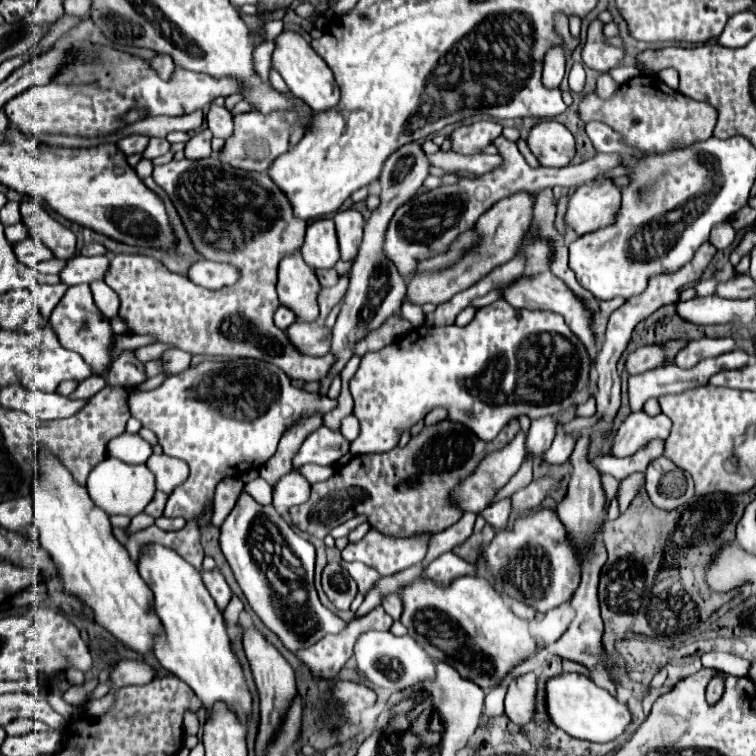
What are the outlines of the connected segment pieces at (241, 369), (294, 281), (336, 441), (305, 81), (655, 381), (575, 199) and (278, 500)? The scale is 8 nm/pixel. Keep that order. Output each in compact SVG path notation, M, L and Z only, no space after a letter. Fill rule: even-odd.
M240 358L222 362L204 360L198 366L190 366L176 376L168 376L162 386L150 392L132 390L128 404L132 408L132 416L138 418L142 426L156 432L164 454L180 458L190 466L190 476L186 478L186 482L168 496L164 516L182 516L186 520L192 520L192 516L198 516L202 512L208 498L214 496L214 488L220 480L228 476L244 476L244 472L248 472L250 468L262 468L276 452L282 432L292 426L296 416L312 412L312 408L320 408L320 412L326 414L338 406L338 400L316 400L312 392L294 388L290 380L286 380L284 372L280 372L280 368L276 368L274 364Z
M300 252L286 254L278 268L278 298L282 306L292 308L300 322L314 322L318 316L320 284L316 272L304 262Z
M320 426L316 432L312 432L302 442L292 464L298 468L304 464L332 466L348 452L348 448L350 448L350 442L338 430L330 430L326 426Z
M282 32L274 42L276 42L276 50L272 54L272 66L280 72L288 90L304 104L308 104L316 114L336 108L340 102L340 88L328 64L320 60L320 56L310 48L310 44L296 32Z
M732 350L728 354L722 354L722 356L716 356L716 358L706 358L706 360L700 360L696 366L692 368L678 368L676 364L668 364L668 366L660 366L660 368L654 368L654 370L648 370L648 372L642 372L638 376L630 376L628 380L628 392L630 392L630 406L632 410L642 410L644 402L648 398L658 398L662 394L678 394L678 392L684 392L688 388L694 388L694 386L700 386L700 384L708 384L708 380L720 372L720 370L736 370L736 368L744 368L746 364L750 362L750 356L744 352L744 350Z
M610 180L584 184L570 196L564 222L578 236L584 236L604 228L606 224L612 224L612 216L616 214L618 204L620 190Z
M290 472L288 476L282 476L274 488L272 488L272 506L284 514L288 508L304 504L310 496L310 484L306 482L304 476L298 472Z

